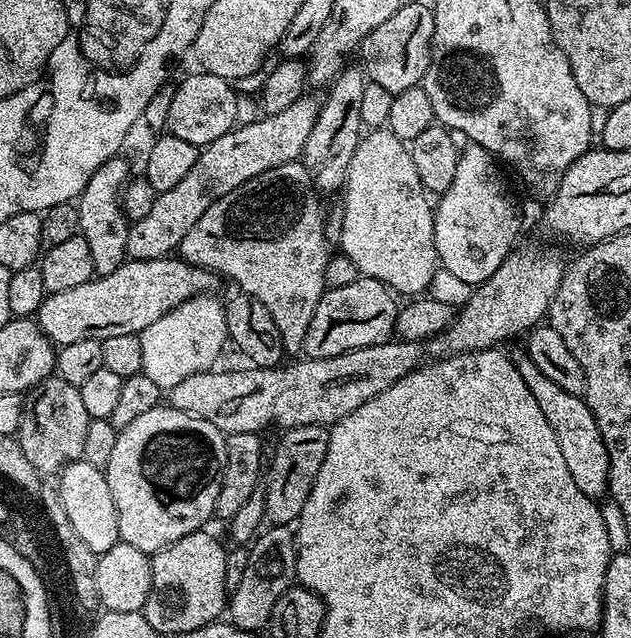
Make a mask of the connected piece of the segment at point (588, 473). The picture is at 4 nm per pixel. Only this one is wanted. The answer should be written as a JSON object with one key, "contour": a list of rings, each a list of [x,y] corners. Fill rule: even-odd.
{"contour":[[[514,352],[513,366],[523,375],[523,383],[527,383],[527,391],[535,395],[535,403],[543,410],[547,423],[551,423],[551,431],[555,431],[555,439],[559,439],[559,451],[563,451],[563,459],[567,459],[567,471],[571,471],[571,479],[575,479],[575,487],[583,491],[583,495],[594,499],[604,498],[609,491],[609,456],[603,443],[603,435],[599,435],[599,423],[595,423],[595,415],[591,415],[591,407],[584,396],[576,397],[571,391],[563,391],[553,380],[547,379],[539,367],[529,358],[528,352]]]}

